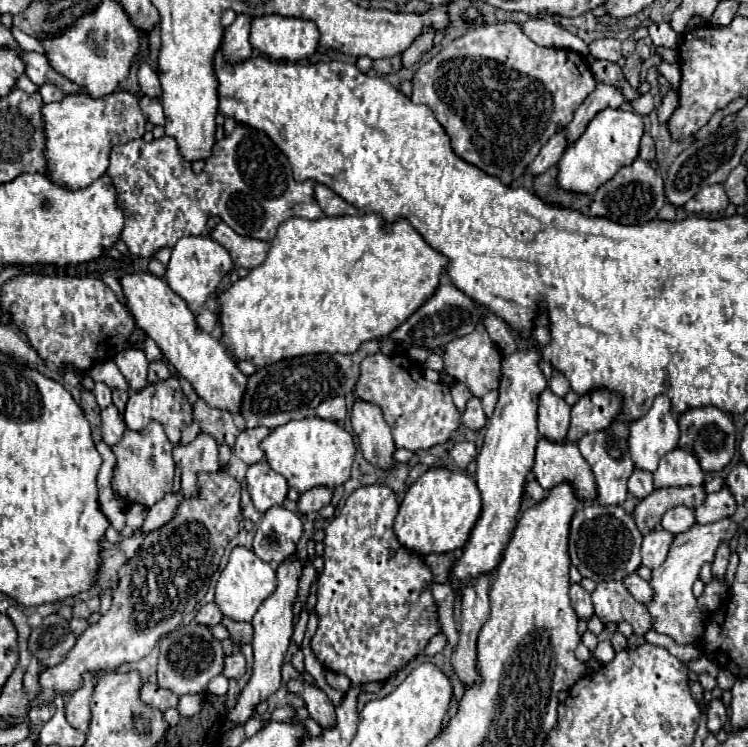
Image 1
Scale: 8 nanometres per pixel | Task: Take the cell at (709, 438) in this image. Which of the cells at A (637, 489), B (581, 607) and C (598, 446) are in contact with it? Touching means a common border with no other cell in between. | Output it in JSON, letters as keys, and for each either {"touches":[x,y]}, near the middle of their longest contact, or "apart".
{"A":"apart","B":"apart","C":"apart"}

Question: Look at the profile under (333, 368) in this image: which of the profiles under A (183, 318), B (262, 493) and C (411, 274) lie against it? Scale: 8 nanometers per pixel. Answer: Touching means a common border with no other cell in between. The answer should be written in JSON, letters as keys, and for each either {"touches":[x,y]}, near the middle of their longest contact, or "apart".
{"A":{"touches":[243,395]},"B":"apart","C":{"touches":[319,353]}}

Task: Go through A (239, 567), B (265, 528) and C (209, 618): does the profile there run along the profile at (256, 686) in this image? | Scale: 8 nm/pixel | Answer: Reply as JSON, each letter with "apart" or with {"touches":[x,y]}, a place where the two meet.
{"A":{"touches":[268,596]},"B":{"touches":[285,560]},"C":"apart"}

